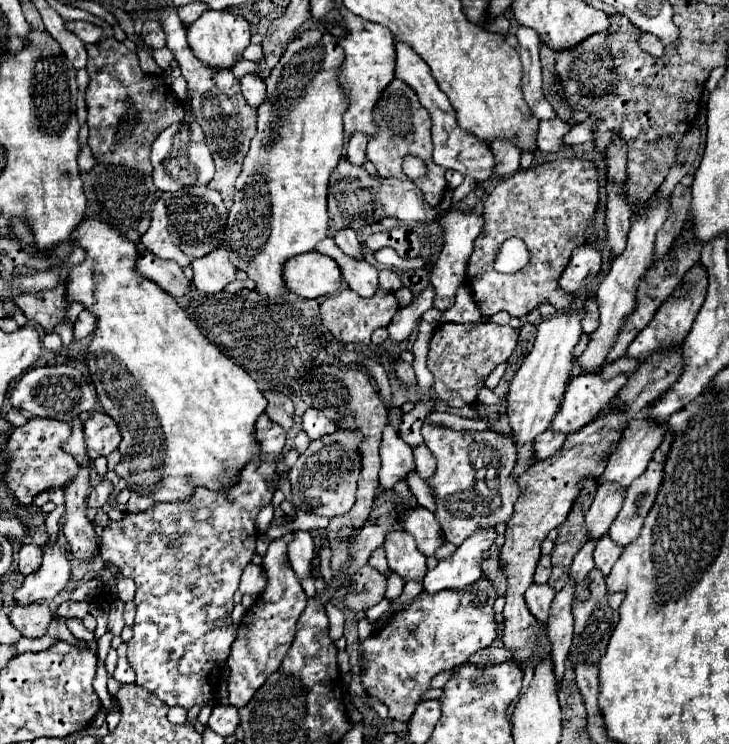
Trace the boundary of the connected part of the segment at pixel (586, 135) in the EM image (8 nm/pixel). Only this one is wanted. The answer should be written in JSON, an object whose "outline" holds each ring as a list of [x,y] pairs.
{"outline":[[[587,118],[582,123],[572,126],[569,133],[564,137],[565,145],[577,145],[593,138],[592,127],[594,119]]]}

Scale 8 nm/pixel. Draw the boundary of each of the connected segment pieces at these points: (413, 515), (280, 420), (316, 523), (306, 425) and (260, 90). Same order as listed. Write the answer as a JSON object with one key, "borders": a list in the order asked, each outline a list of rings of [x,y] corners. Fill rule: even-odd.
{"borders":[[[[410,509],[410,513],[404,515],[406,531],[416,539],[418,551],[426,557],[432,557],[436,549],[444,543],[444,537],[440,537],[440,525],[434,519],[434,513],[428,509]]],[[[266,391],[264,397],[268,399],[268,407],[266,407],[268,417],[274,423],[278,423],[284,431],[292,429],[292,425],[294,425],[294,403],[290,401],[290,397],[286,397],[284,393],[278,393],[278,391]]],[[[298,511],[296,513],[296,519],[288,523],[292,529],[304,529],[304,531],[310,531],[310,529],[326,529],[328,527],[328,521],[324,521],[322,517],[318,515],[310,515],[310,513],[304,513],[304,511]]],[[[310,407],[310,409],[306,409],[306,413],[302,417],[302,429],[314,441],[316,437],[322,437],[326,433],[334,433],[336,423],[332,423],[324,413],[318,413],[318,409]]],[[[248,73],[240,79],[240,85],[242,85],[242,95],[244,99],[252,105],[252,107],[258,107],[260,101],[264,101],[264,79],[260,75],[254,75],[254,73]]]]}

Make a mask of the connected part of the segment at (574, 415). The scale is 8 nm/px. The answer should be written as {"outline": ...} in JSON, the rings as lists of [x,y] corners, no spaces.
{"outline":[[[582,373],[580,377],[574,377],[566,387],[566,395],[558,415],[554,417],[552,429],[574,433],[574,429],[590,423],[604,409],[610,397],[624,387],[626,379],[628,377],[624,373],[612,379],[604,379],[600,373]]]}

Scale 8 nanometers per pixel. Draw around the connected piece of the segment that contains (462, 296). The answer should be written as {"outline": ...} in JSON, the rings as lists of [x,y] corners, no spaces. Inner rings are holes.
{"outline":[[[463,285],[456,293],[454,306],[446,311],[431,308],[423,314],[421,319],[433,325],[442,323],[464,324],[481,322],[482,315],[466,286]]]}

